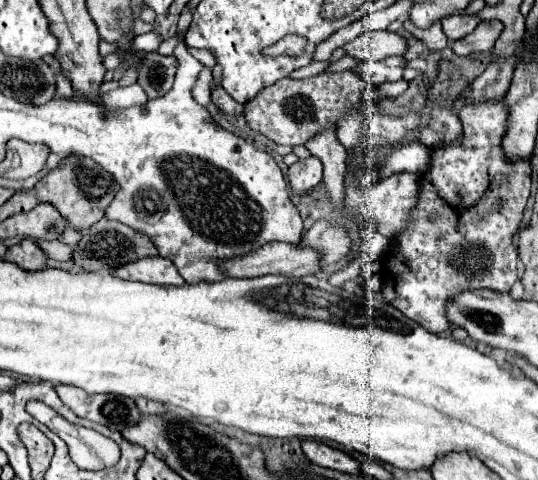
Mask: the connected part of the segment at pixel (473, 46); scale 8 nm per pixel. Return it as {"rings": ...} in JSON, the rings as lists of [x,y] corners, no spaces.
{"rings":[[[484,20],[476,26],[476,30],[472,34],[452,42],[450,48],[458,56],[468,56],[468,54],[476,54],[476,52],[490,52],[503,28],[500,20]]]}

